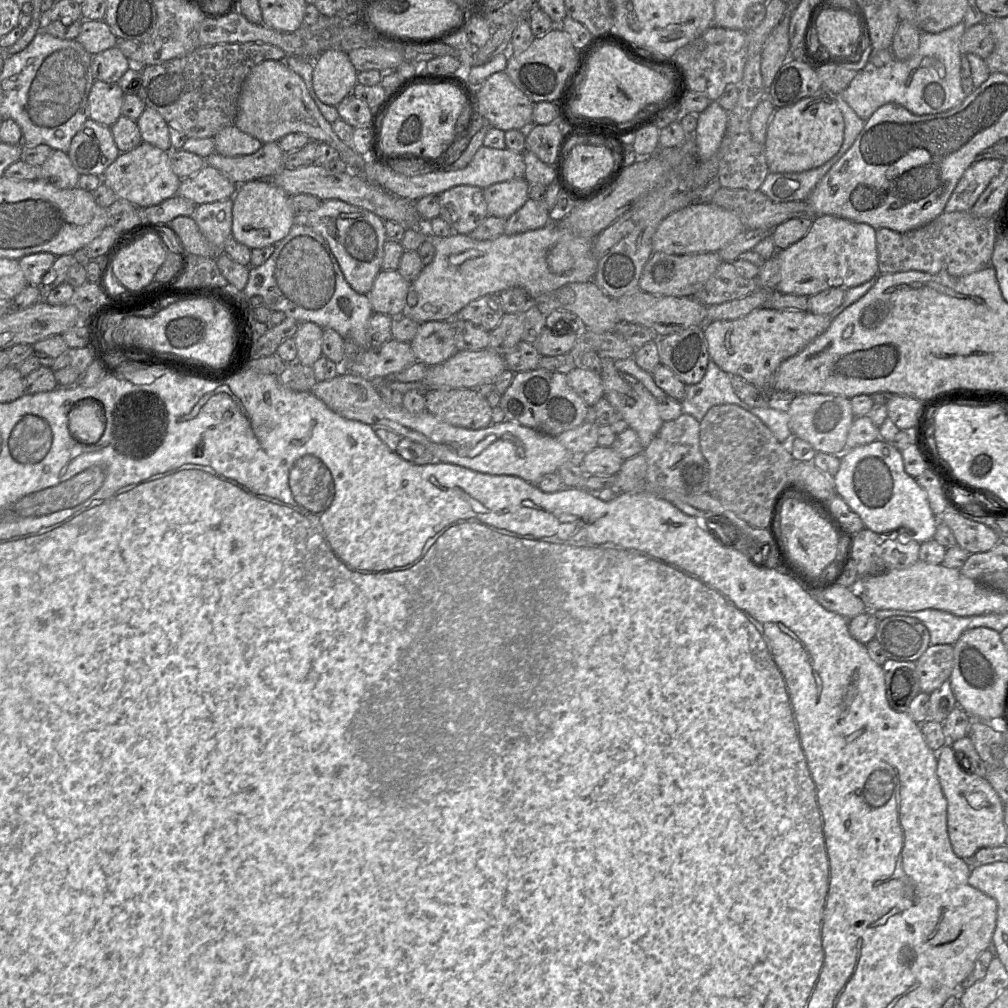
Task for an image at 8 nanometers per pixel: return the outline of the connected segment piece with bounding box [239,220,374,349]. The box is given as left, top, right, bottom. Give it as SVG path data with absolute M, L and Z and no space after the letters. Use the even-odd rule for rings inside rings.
M296 220L286 237L274 244L274 252L261 265L251 267L246 286L239 294L247 302L255 295L263 298L264 306L271 311L281 311L286 319L298 322L313 322L324 329L334 329L343 339L351 339L359 349L368 349L366 342L367 324L374 313L367 295L357 293L346 281L340 266L326 240L301 220Z

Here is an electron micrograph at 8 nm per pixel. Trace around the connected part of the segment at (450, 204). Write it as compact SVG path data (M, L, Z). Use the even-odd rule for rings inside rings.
M459 185L438 195L440 215L453 233L469 235L488 216L484 189Z

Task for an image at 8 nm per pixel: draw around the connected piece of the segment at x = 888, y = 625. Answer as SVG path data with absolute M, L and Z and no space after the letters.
M891 616L879 621L874 639L881 645L887 659L896 661L916 661L930 646L928 629L913 617Z

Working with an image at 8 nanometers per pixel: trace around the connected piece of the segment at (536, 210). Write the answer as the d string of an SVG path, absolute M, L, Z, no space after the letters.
M529 198L506 220L505 235L516 235L545 227L550 222L549 209L543 201Z

